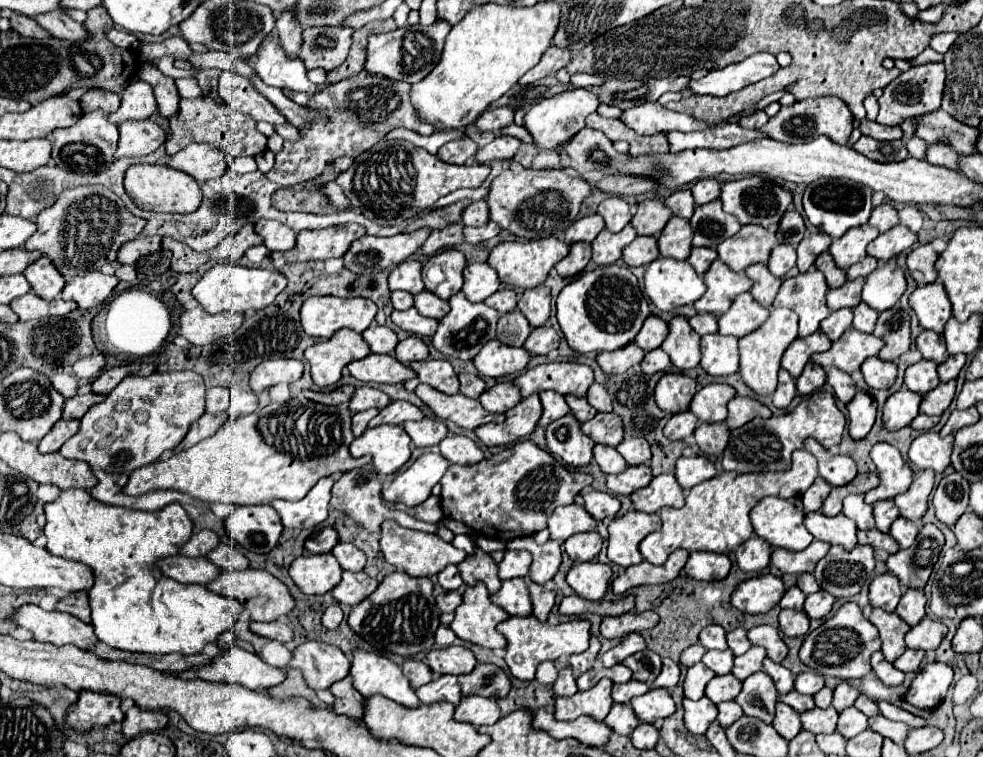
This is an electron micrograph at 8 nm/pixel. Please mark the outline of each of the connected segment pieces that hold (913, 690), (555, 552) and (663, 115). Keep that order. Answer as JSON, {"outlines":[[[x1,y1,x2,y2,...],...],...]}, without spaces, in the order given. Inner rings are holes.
{"outlines":[[[941,662,923,666,913,678,905,700,915,708,935,708,947,694,947,688,953,680,953,670]],[[533,536,513,538,507,542,507,550,529,550,533,556,531,564,531,580,537,584,549,582,561,564,561,544,557,540,549,540,545,544,537,544]],[[641,102,629,110,625,110,621,114,621,122,625,126,629,126,631,130,635,130,637,134,643,136,651,136,651,134,659,134,659,132,671,132,671,130,679,130,679,132,691,132,705,130,707,124,687,116,687,114,677,114,671,112,659,102]]]}

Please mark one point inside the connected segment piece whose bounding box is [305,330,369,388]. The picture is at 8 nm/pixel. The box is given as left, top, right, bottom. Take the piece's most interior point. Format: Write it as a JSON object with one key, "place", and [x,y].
{"place":[327,359]}

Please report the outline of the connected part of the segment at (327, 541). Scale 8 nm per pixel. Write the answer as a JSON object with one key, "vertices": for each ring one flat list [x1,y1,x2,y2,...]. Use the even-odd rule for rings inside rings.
{"vertices":[[323,528,319,532,313,532,305,540,305,550,309,554,327,554,333,550,333,546,339,542,337,530,335,528]]}

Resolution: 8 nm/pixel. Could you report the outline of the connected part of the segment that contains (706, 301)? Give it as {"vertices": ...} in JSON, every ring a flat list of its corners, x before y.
{"vertices":[[715,260,705,272,705,284,707,292,695,302,695,308,697,312,721,316,729,310,737,294,751,288,753,280,749,280,743,272,733,272,727,264,721,264,721,260]]}

